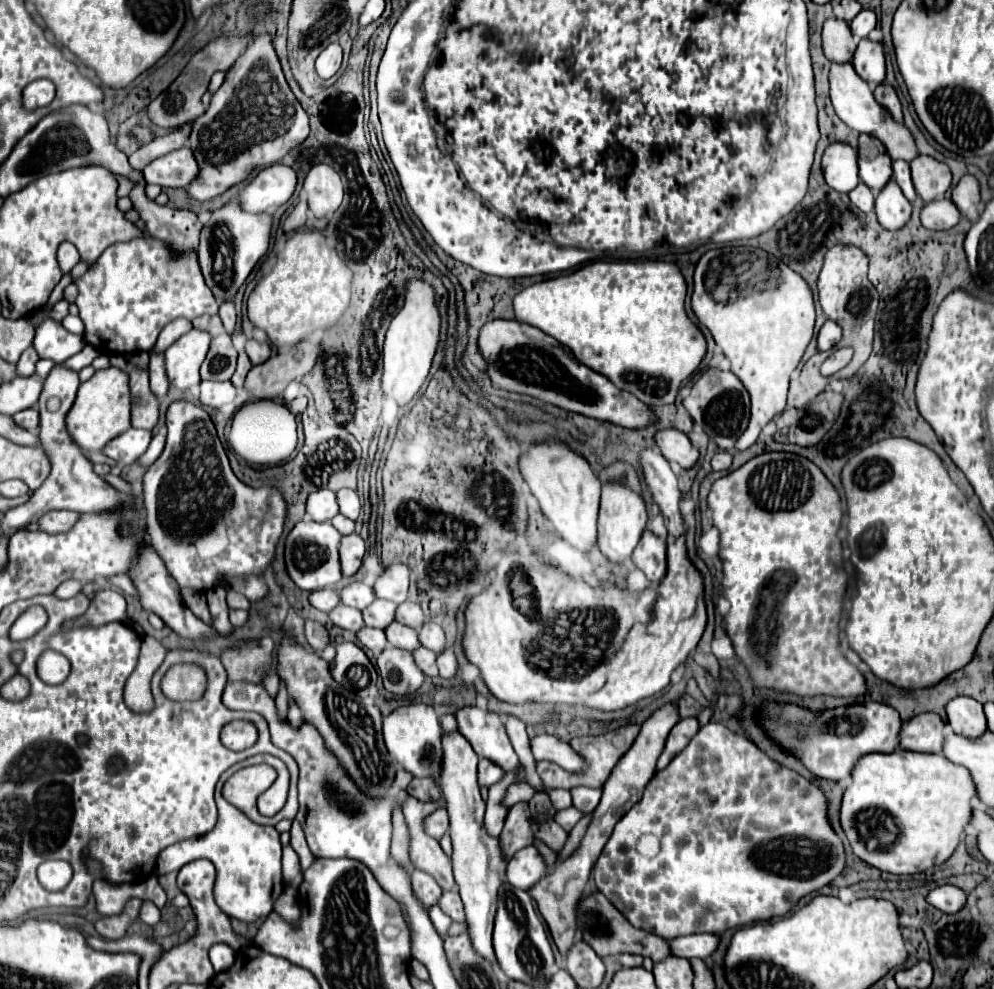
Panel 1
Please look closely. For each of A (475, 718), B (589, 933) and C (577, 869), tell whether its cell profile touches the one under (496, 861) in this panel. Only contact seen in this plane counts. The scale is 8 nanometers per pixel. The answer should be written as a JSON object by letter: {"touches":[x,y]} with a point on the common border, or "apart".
{"A":{"touches":[470,743]},"B":"apart","C":"apart"}

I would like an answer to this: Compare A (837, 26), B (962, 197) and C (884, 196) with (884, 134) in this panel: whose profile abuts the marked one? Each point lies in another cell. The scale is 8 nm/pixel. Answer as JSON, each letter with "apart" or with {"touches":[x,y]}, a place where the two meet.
{"A":{"touches":[840,62]},"B":"apart","C":"apart"}

